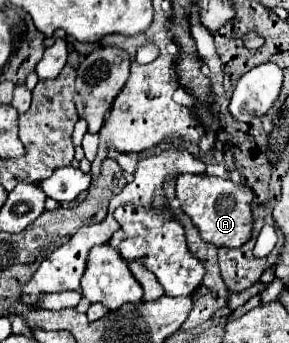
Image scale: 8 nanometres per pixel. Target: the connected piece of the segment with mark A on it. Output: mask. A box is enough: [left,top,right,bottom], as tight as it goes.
[176,174,252,248]

